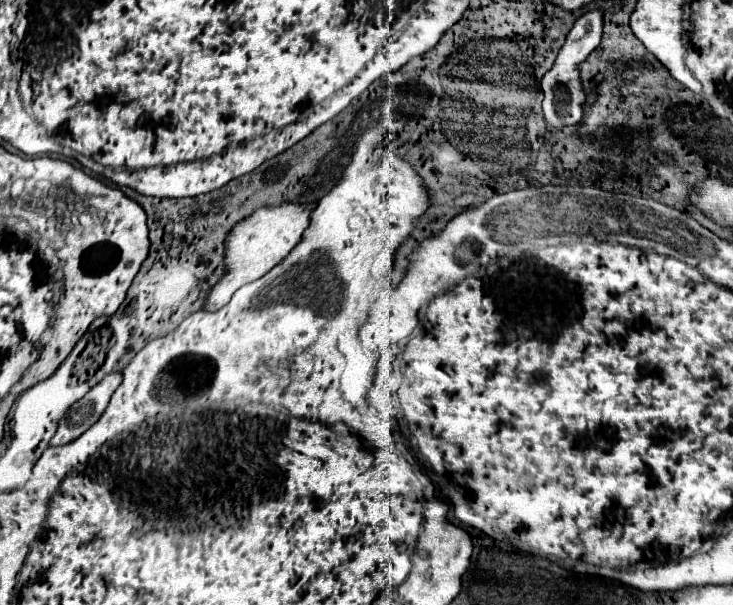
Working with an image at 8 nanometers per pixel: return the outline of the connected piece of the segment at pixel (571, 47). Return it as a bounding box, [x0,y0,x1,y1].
[542,11,602,129]

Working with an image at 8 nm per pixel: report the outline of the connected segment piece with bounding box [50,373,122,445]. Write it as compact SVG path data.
M110 373L96 387L92 387L80 401L76 401L60 419L58 431L52 437L50 445L66 445L78 435L82 435L86 429L90 429L104 413L120 381L122 381L122 373Z

